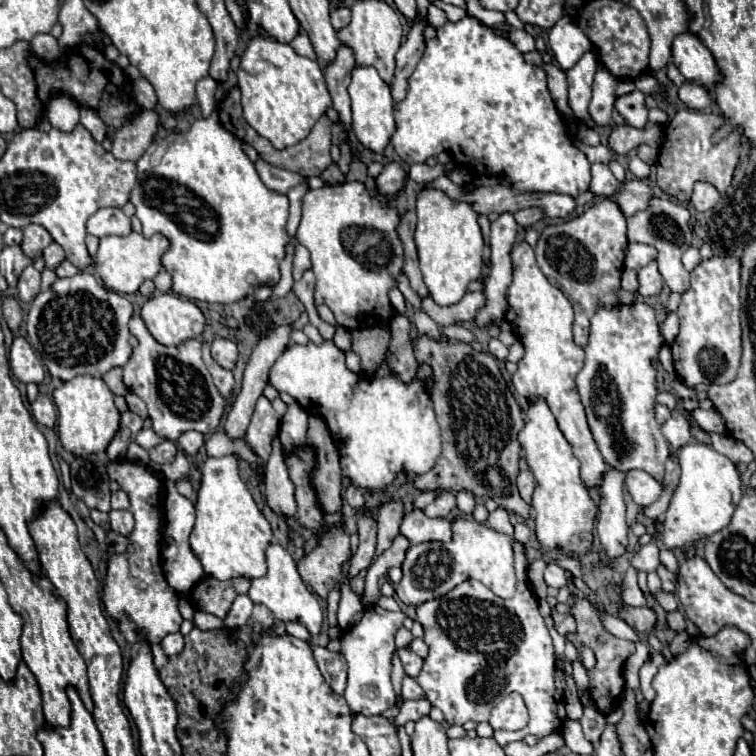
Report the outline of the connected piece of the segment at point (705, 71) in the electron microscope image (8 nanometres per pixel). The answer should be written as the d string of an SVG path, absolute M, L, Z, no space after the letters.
M690 32L678 34L674 38L672 62L678 66L686 80L698 82L710 90L722 78L710 50L706 50L706 46L702 46L702 42Z

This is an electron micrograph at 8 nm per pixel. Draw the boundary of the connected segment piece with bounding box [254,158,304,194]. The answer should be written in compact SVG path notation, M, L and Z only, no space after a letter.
M258 158L258 160L254 162L254 166L256 166L256 172L258 172L258 176L262 178L262 182L264 182L268 188L272 188L272 190L276 190L276 192L280 192L280 194L286 194L292 186L296 186L296 184L300 184L300 182L304 180L300 174L294 174L294 172L290 172L290 170L282 170L282 168L270 166L270 164L264 162L262 158Z

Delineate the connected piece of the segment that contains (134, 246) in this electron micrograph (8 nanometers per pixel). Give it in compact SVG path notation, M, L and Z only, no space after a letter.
M138 232L128 236L106 236L100 240L100 248L96 254L96 270L104 284L118 294L134 294L138 292L144 280L152 280L162 268L162 254L170 248L170 242L162 234L154 234L152 238L144 238Z

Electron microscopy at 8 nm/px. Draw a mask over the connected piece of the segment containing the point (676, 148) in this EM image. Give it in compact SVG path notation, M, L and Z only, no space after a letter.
M678 110L676 116L666 124L664 130L664 142L658 158L658 174L656 182L662 192L668 196L674 196L680 204L690 202L692 186L698 180L710 182L720 194L726 192L726 188L732 182L732 172L734 166L738 164L740 148L742 148L742 134L734 130L726 140L712 144L710 136L714 130L718 130L724 124L722 116L708 114L708 112L698 112L698 110Z

